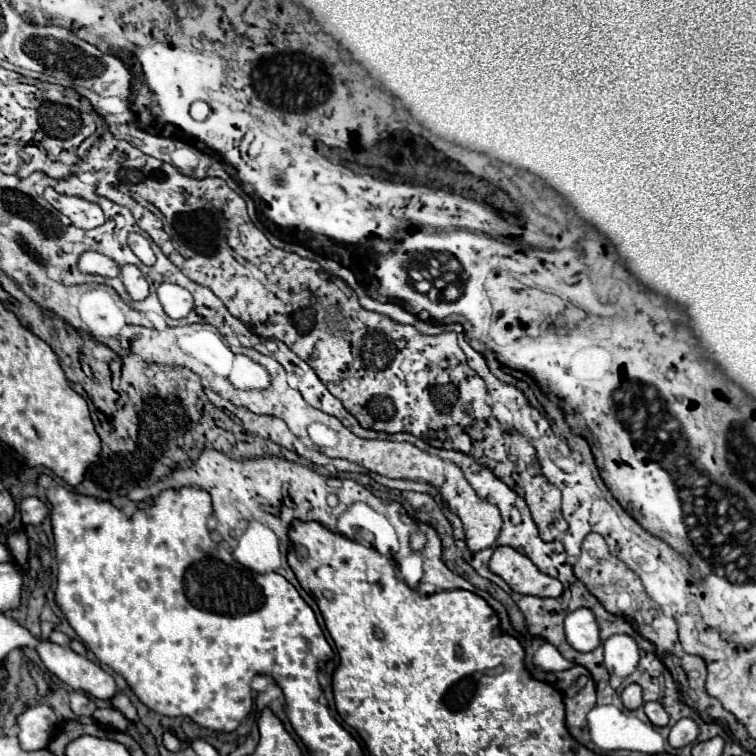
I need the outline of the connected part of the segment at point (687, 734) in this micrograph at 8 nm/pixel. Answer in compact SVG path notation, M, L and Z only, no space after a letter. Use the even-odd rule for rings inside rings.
M680 719L680 721L672 727L672 731L670 731L670 735L668 735L668 743L670 743L672 747L684 747L684 745L694 743L696 737L698 737L698 733L700 733L700 727L696 725L694 719Z

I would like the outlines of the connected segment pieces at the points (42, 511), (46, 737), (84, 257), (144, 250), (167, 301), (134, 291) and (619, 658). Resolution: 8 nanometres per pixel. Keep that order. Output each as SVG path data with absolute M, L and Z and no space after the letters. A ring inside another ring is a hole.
M26 497L20 503L20 513L22 513L21 527L25 529L26 525L38 525L38 523L42 523L44 517L48 515L48 507L38 497Z
M36 705L26 709L18 717L18 725L20 725L20 733L18 733L20 745L26 751L36 751L48 747L54 727L58 725L58 719L48 705Z
M86 251L78 259L78 267L82 273L94 273L94 275L104 275L104 277L118 277L120 275L120 265L112 261L110 257L96 253L96 251Z
M130 233L128 235L128 245L144 265L156 263L156 255L154 255L154 251L150 247L150 241L144 239L140 233Z
M162 283L158 287L158 299L160 299L166 315L170 315L172 319L186 317L194 307L190 291L186 291L180 285L174 285L174 283Z
M124 265L122 267L122 283L124 283L126 291L130 293L130 297L134 301L142 301L142 299L146 299L150 295L148 281L144 279L142 271L136 265Z
M612 635L604 641L604 663L610 675L628 677L636 671L640 649L630 635Z

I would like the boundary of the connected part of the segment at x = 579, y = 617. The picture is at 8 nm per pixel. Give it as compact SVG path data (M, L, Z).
M586 607L576 609L564 619L566 639L576 651L594 651L600 645L600 627L596 623L596 615Z

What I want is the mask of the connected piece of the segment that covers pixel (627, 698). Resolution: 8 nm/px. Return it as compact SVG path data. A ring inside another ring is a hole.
M630 683L624 691L622 691L622 703L626 709L638 709L644 705L644 699L642 699L642 687L638 683Z

